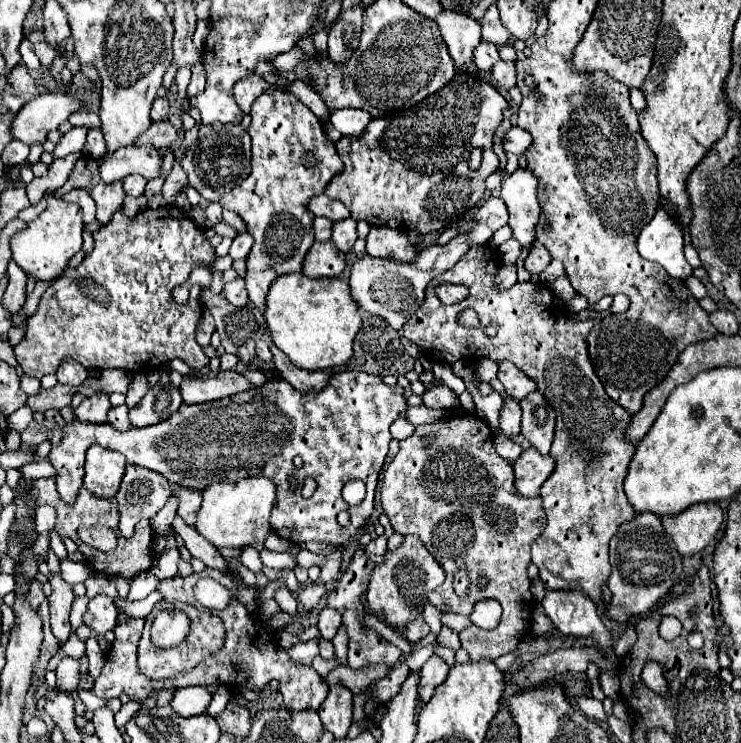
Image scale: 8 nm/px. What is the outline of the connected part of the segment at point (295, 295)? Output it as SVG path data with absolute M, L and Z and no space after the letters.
M304 273L280 275L270 285L264 317L278 349L286 353L296 367L308 371L344 365L352 357L352 343L360 331L360 313L348 283L328 277L310 279Z

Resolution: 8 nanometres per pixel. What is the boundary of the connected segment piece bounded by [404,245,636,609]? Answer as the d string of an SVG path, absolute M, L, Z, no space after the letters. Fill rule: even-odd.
M488 245L472 247L452 269L428 283L424 305L408 319L404 335L432 361L452 365L464 357L508 359L536 381L538 391L556 411L556 433L550 451L556 469L540 489L548 523L544 533L532 543L532 563L540 567L540 573L546 571L546 577L540 579L548 591L582 591L602 609L602 585L610 577L608 543L618 527L634 517L634 509L628 505L622 489L628 463L636 449L634 443L626 441L632 415L608 397L588 357L586 335L602 319L570 323L570 311L564 301L548 287L542 285L540 289L540 285L532 281L496 291L492 283L498 261L500 255L488 249ZM440 281L466 285L470 297L456 305L442 305L434 291ZM466 307L476 309L480 319L478 329L464 329L458 325L458 313ZM488 325L496 325L496 337L486 335ZM552 575L564 583L554 583Z

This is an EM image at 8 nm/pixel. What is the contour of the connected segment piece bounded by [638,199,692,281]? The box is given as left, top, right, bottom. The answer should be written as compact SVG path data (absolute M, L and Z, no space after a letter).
M662 199L654 219L642 229L638 237L638 253L644 259L662 265L668 275L684 281L692 275L692 267L684 257L682 237L684 231L678 217L670 211L670 201Z

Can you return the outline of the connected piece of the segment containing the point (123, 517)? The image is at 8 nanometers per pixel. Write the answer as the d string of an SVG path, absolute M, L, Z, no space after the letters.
M126 465L126 473L120 485L120 491L116 495L118 501L118 509L120 509L120 531L124 537L130 537L134 533L134 525L140 519L152 519L162 507L164 503L170 499L172 489L166 477L160 477L160 473L156 471L148 471L144 467L136 467L136 465Z

